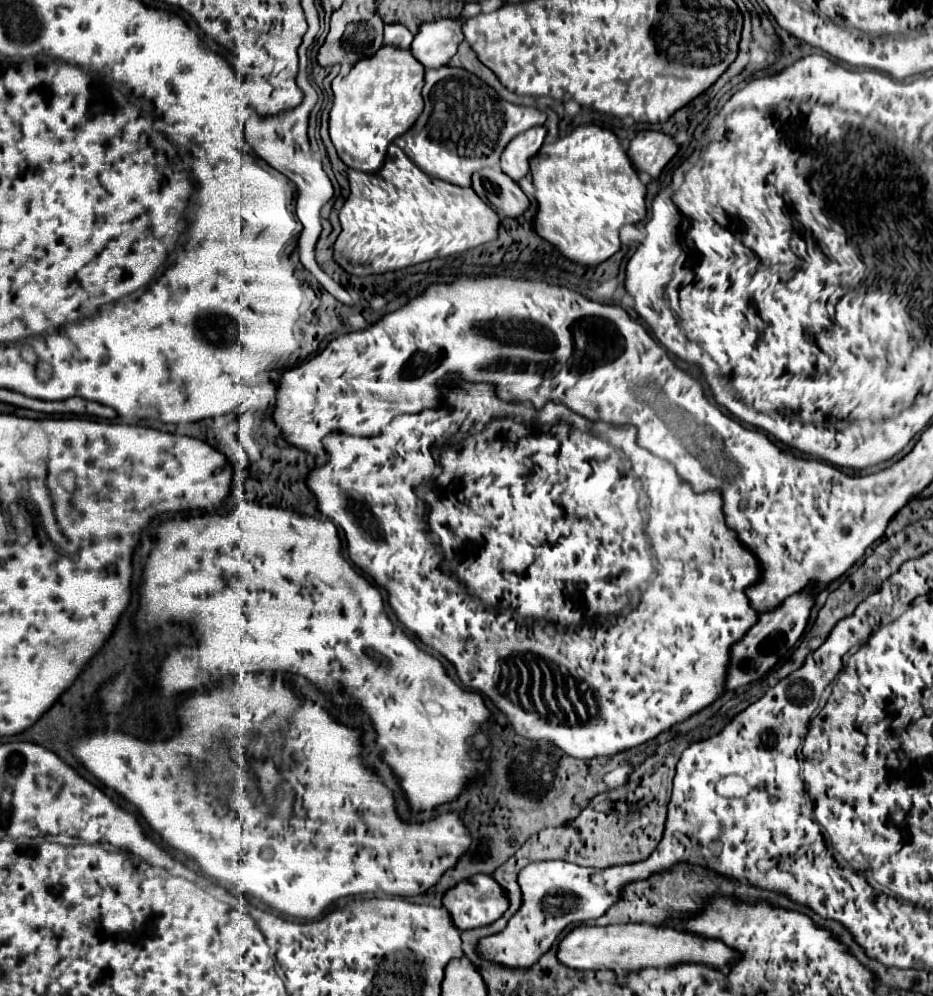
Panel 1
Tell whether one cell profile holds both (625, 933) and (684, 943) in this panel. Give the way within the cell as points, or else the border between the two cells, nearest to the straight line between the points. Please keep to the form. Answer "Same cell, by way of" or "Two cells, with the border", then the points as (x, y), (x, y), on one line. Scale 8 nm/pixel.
Same cell, by way of (654, 942)

